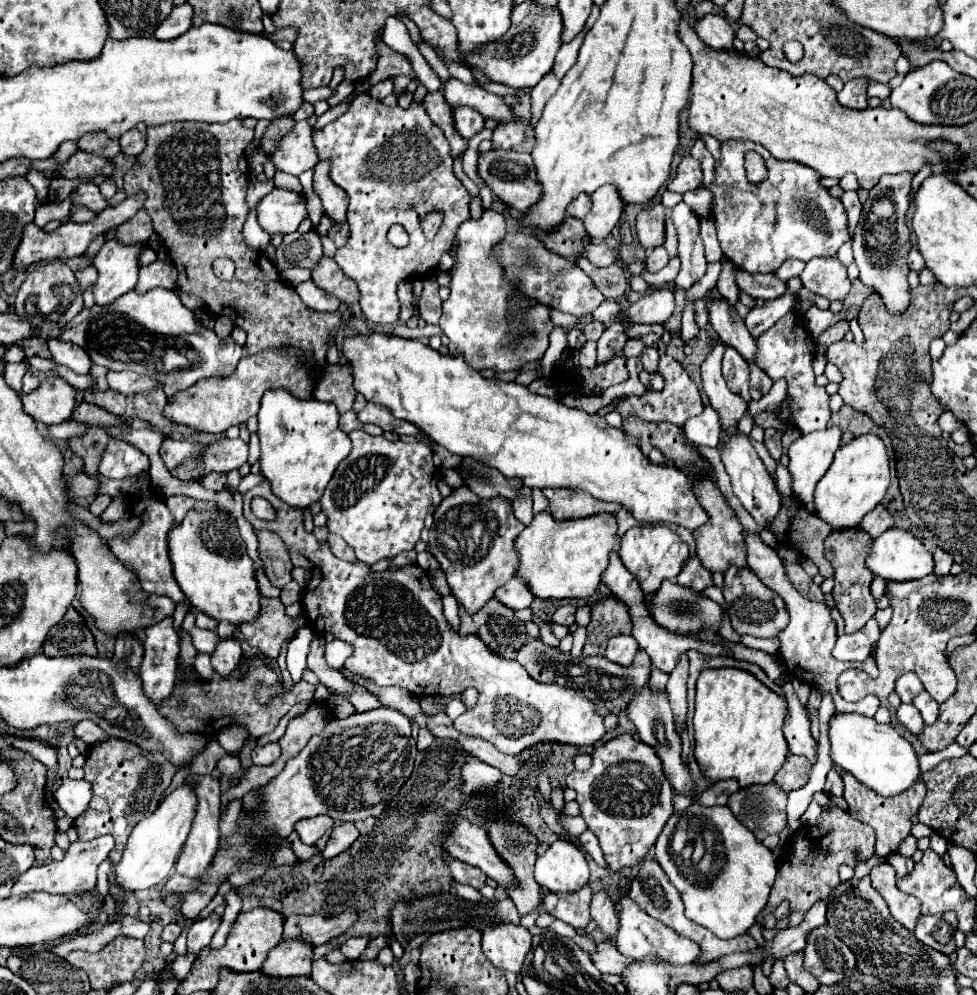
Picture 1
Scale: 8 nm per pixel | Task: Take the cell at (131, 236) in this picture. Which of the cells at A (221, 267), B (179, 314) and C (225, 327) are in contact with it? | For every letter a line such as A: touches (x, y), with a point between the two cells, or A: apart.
A: apart
B: apart
C: apart

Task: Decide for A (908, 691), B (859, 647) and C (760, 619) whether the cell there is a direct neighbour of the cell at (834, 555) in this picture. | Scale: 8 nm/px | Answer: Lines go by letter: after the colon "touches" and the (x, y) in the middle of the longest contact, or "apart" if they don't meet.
A: apart
B: touches (861, 627)
C: apart

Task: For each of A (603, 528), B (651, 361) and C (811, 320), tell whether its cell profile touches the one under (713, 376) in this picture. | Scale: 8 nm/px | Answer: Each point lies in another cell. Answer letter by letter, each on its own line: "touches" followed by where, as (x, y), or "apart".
A: apart
B: apart
C: apart

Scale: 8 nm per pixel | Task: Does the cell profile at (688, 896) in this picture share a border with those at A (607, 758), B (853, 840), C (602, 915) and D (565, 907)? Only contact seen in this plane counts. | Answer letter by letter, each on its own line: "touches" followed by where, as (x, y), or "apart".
A: touches (663, 829)
B: touches (772, 886)
C: apart
D: apart

